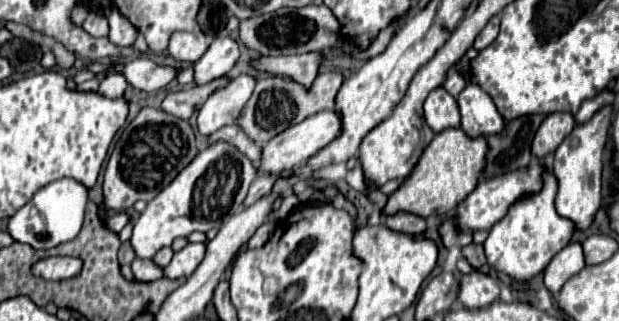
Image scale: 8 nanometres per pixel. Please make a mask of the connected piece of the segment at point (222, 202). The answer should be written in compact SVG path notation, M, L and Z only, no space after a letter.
M226 141L208 143L198 151L192 163L186 165L176 175L176 179L146 205L146 209L136 219L130 239L136 257L150 259L158 249L172 245L176 237L188 237L192 231L206 233L214 227L220 229L226 217L236 215L242 209L248 187L256 175L256 167L240 149Z

